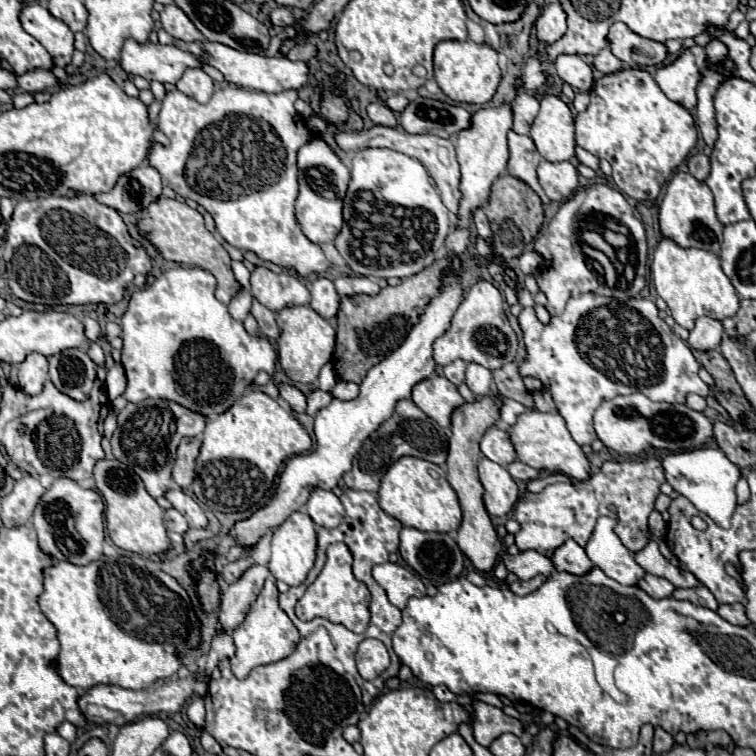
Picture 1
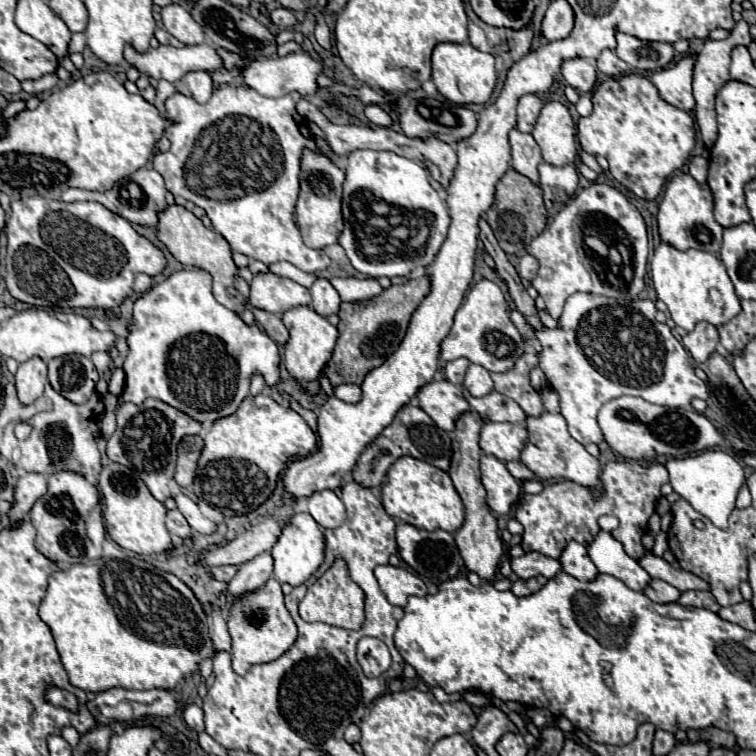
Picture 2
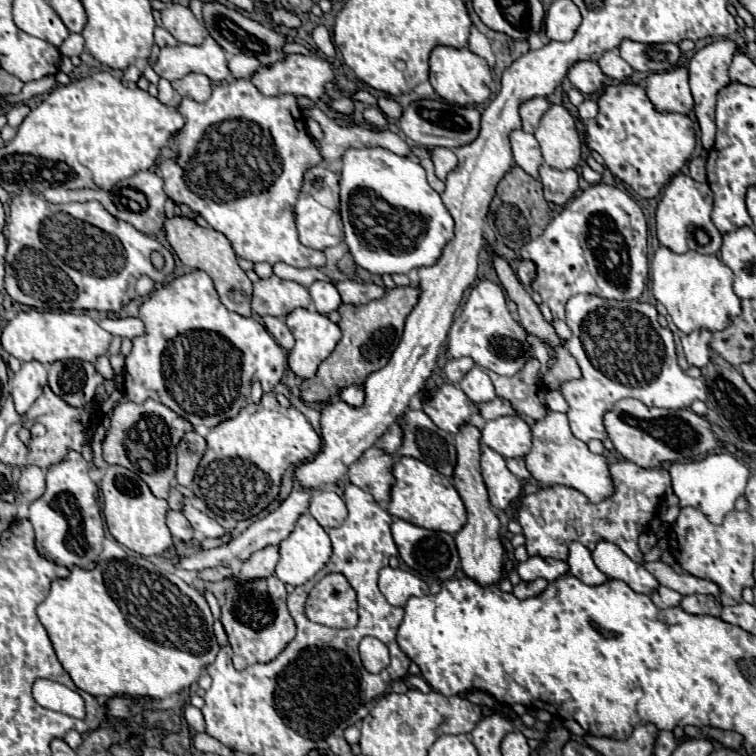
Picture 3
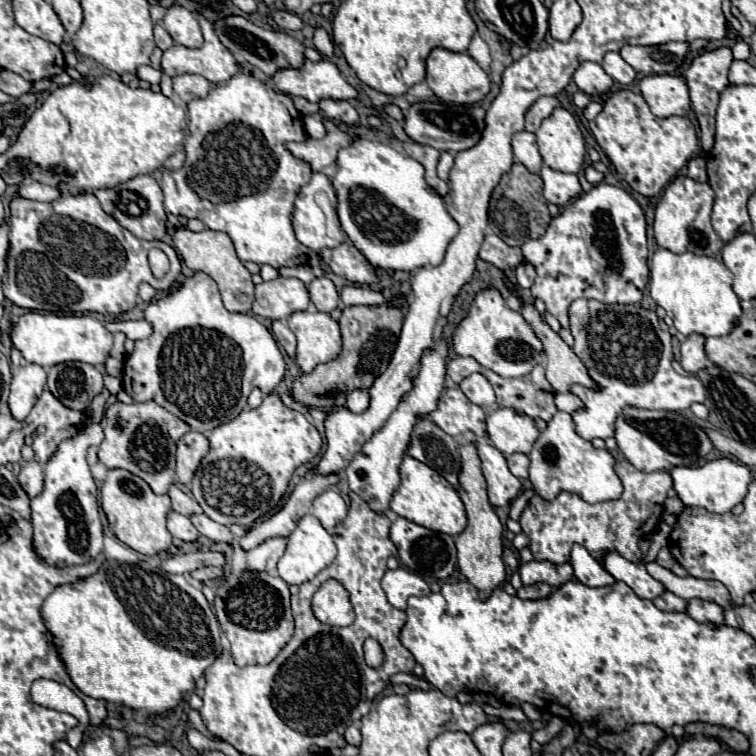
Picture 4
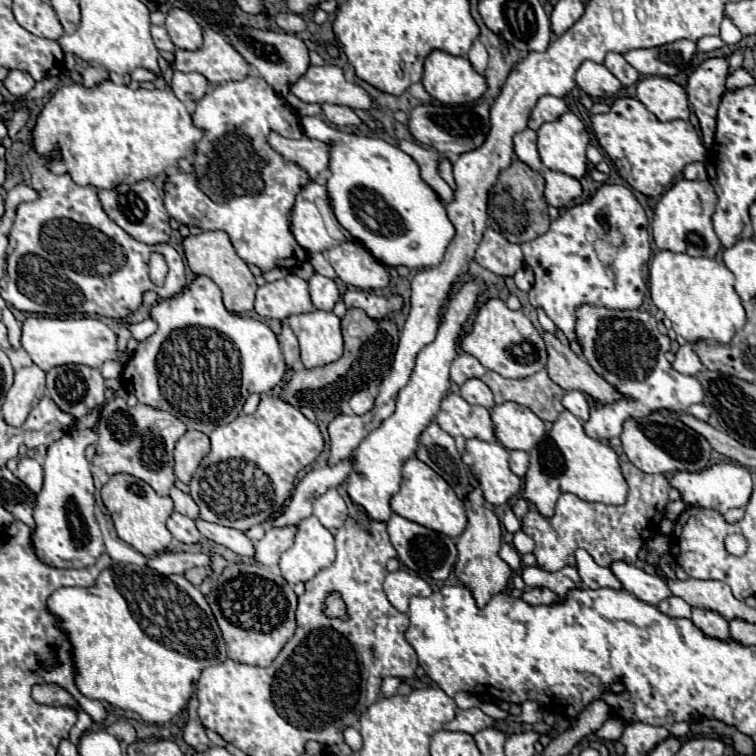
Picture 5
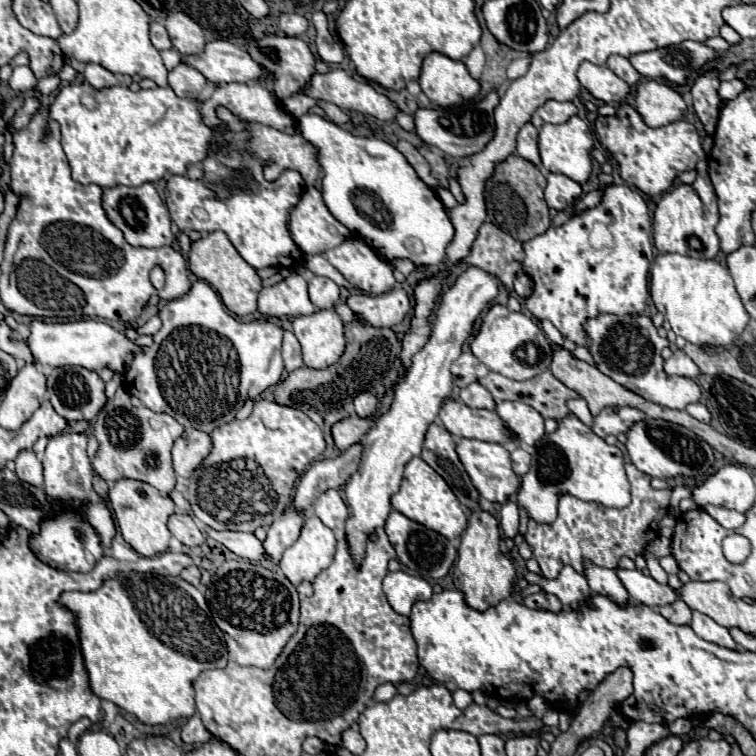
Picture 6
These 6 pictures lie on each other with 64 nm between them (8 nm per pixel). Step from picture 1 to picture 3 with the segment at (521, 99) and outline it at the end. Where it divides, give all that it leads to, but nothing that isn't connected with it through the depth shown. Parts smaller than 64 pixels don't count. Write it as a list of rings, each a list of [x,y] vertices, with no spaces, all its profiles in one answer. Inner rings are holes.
[[[530,98],[520,104],[520,118],[522,118],[522,130],[524,132],[534,132],[538,128],[538,122],[542,114],[548,110],[546,98]]]

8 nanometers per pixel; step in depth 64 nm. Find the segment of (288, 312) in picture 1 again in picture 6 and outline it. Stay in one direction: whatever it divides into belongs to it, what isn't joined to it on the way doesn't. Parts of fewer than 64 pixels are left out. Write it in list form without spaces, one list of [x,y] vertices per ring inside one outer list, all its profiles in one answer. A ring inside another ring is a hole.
[[[318,310],[310,316],[296,316],[292,330],[302,346],[308,368],[328,368],[344,352],[344,324],[334,310]]]

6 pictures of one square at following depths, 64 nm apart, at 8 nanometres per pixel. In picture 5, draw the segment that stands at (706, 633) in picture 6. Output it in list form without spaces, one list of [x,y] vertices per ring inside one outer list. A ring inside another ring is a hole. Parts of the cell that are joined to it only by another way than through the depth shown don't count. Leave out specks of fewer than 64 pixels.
[[[692,608],[692,622],[712,638],[730,638],[728,622],[718,616],[718,612],[706,612],[704,608]]]

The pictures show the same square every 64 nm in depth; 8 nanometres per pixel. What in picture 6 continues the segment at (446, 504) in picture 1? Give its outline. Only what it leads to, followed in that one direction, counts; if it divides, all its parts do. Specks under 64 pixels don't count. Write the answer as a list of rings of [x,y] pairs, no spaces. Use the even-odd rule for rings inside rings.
[[[412,458],[406,468],[404,468],[404,478],[402,478],[402,486],[398,490],[398,494],[392,496],[392,508],[402,512],[406,518],[446,536],[446,538],[458,538],[466,524],[468,524],[468,516],[464,506],[458,502],[458,498],[454,496],[454,492],[450,490],[450,486],[444,482],[444,478],[440,474],[436,474],[422,458]]]

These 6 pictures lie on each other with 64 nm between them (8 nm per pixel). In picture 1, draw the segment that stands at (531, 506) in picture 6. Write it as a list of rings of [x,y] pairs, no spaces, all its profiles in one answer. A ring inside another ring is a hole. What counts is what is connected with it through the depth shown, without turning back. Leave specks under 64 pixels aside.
[[[528,410],[518,416],[518,420],[508,428],[508,432],[520,462],[540,470],[550,470],[550,472],[560,470],[568,474],[572,480],[586,480],[590,476],[590,462],[586,454],[580,450],[580,446],[572,440],[566,422],[560,414],[544,414],[544,412]]]

